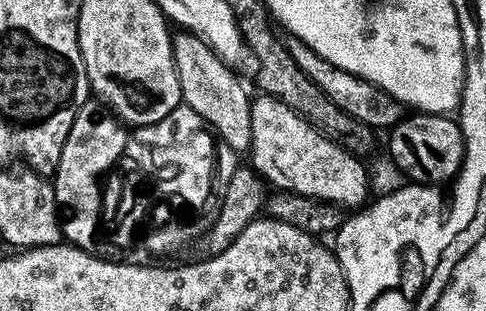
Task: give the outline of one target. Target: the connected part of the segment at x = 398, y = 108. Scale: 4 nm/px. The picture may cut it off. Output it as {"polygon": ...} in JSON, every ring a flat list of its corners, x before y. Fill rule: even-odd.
{"polygon":[[289,36,285,40,287,51,289,51,296,65,308,76,309,79,330,98,335,105,346,112,354,120,363,125,373,128,375,131,390,131,400,125,406,118,405,106,400,101,394,100,388,93,381,91,376,85,369,81,350,75,341,68,334,67,328,60,322,59,308,45,302,43,297,37]]}

